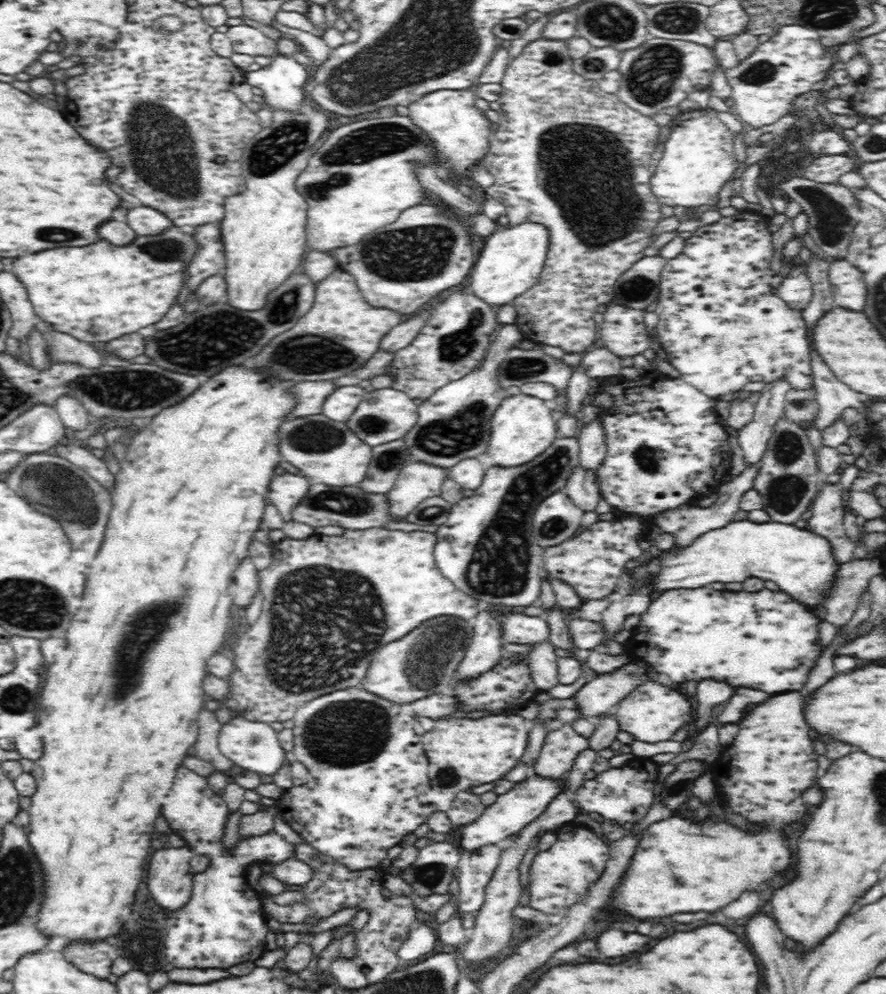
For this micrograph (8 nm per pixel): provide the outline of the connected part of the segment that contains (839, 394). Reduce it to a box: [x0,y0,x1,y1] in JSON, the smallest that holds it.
[812,351,868,432]

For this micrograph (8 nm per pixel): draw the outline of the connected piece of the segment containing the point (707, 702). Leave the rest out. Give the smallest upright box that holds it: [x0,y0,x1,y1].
[696,678,734,732]

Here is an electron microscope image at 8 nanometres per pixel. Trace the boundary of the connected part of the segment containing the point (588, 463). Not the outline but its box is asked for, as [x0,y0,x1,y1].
[577,416,607,472]

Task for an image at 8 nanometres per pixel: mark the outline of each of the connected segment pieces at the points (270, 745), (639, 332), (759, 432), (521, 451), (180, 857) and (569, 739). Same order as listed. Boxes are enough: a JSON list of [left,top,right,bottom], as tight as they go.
[[217,717,286,776],[598,304,649,358],[738,381,790,470],[484,394,557,470],[148,848,195,910],[531,723,589,778]]

